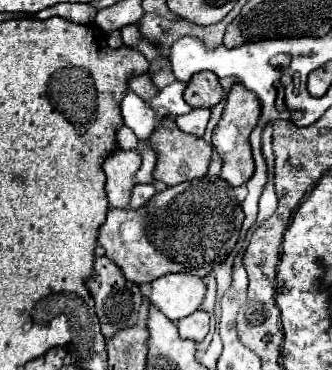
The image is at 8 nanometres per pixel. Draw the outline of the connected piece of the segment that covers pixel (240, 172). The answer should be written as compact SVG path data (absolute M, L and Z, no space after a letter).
M232 85L232 91L228 93L228 101L222 113L222 119L218 121L214 133L212 133L212 145L216 153L222 159L222 171L220 177L230 183L232 187L244 185L252 175L254 175L254 159L252 159L252 149L250 149L250 133L256 127L260 117L260 101L256 95L252 95L248 89L242 85Z

